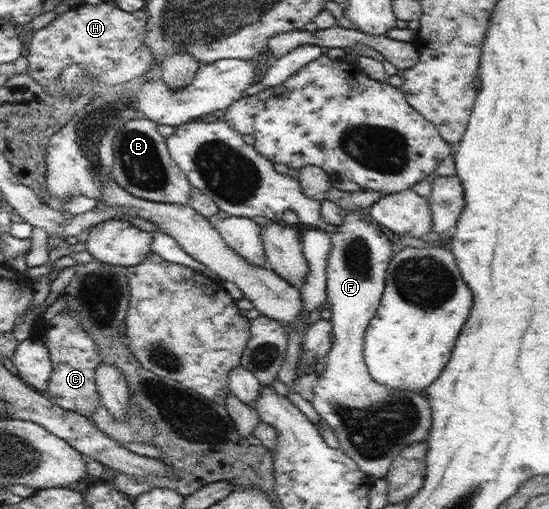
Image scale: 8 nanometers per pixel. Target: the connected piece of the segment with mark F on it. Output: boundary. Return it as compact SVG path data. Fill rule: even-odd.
M346 209L343 222L330 234L331 254L327 260L326 298L331 302L330 321L335 341L326 354L325 365L314 387L312 405L332 428L347 457L369 478L383 478L395 456L410 444L427 440L432 410L425 393L394 388L375 382L364 361L364 334L377 312L386 287L392 243L379 223L364 220L357 209Z

